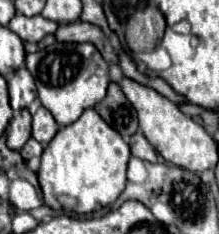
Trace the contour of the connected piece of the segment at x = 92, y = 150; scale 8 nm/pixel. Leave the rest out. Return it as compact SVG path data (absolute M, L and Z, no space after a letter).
M93 108L85 110L77 122L63 126L55 134L55 138L47 144L47 148L43 150L41 168L39 168L37 176L39 176L45 204L49 208L53 208L57 212L65 212L65 214L93 214L105 206L111 206L127 184L125 172L127 172L129 156L131 156L129 146L119 136L119 132L115 132Z

